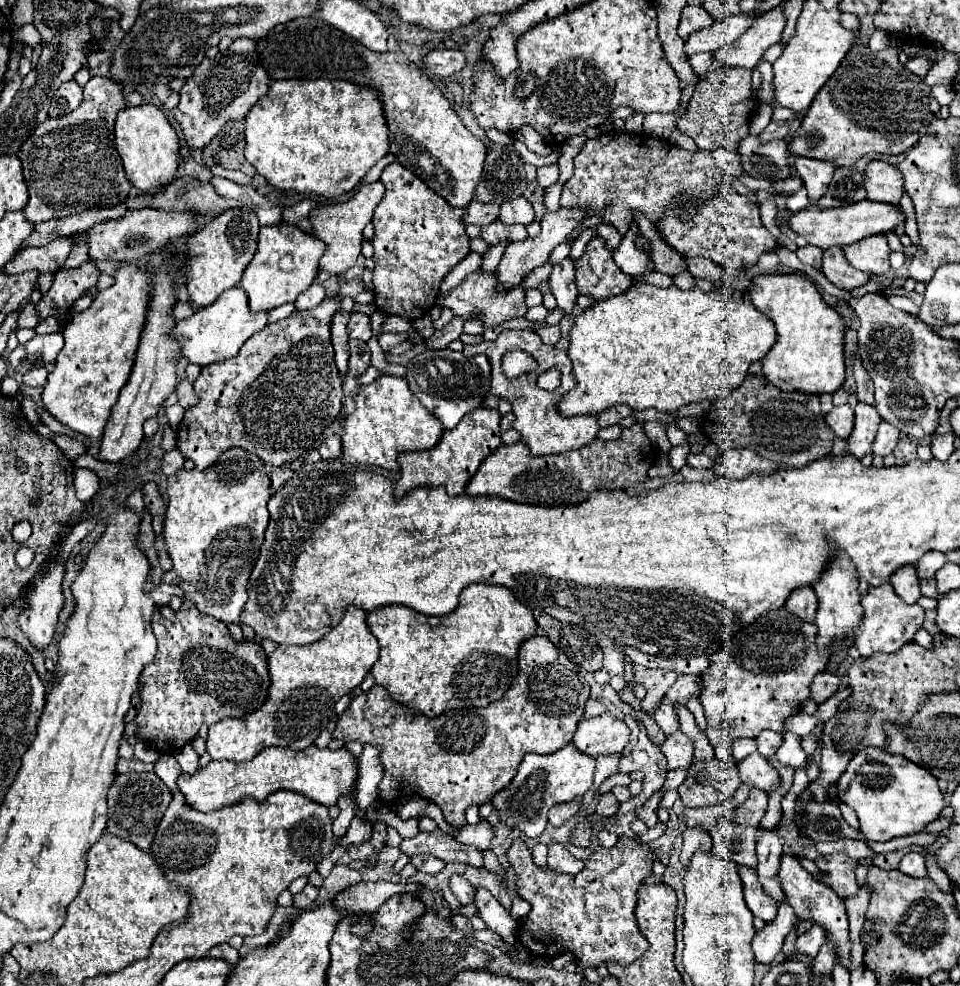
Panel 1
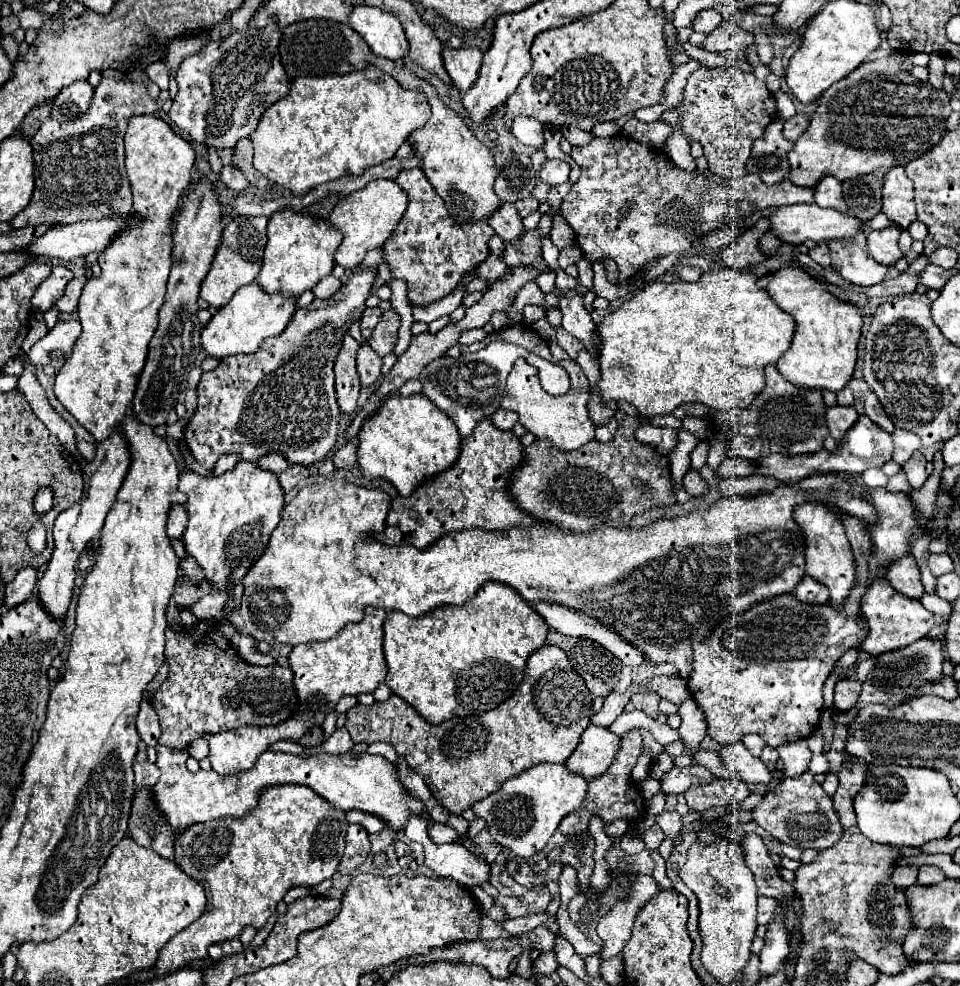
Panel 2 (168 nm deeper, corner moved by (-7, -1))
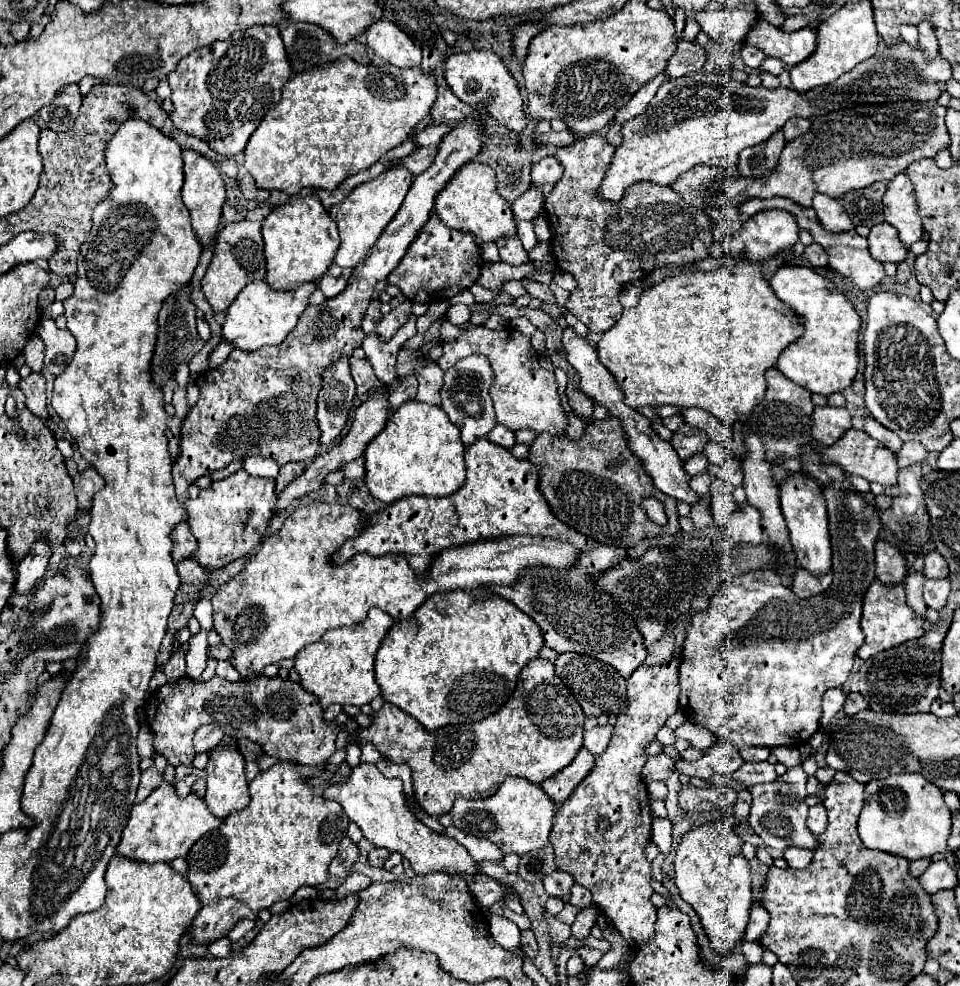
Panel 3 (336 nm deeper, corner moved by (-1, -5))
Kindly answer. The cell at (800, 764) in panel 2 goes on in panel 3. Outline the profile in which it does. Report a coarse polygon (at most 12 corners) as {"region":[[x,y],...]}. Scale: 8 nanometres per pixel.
{"region":[[793,746],[771,748],[781,764],[793,768],[799,762],[799,750]]}

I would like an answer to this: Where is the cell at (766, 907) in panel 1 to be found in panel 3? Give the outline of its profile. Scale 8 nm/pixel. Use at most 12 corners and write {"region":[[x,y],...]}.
{"region":[[755,904],[745,938],[759,940],[769,924],[767,912]]}

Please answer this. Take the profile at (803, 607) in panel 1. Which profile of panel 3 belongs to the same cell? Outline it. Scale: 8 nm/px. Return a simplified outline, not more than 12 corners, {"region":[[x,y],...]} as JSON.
{"region":[[799,568],[791,590],[799,598],[811,598],[831,586],[831,572],[813,576]]}

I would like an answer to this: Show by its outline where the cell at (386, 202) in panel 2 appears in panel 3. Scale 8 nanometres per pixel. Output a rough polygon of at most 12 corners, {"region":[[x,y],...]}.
{"region":[[403,166],[329,208],[335,264],[355,268],[397,214],[413,174]]}

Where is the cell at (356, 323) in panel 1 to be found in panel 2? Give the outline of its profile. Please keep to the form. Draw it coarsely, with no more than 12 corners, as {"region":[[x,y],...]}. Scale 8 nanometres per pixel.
{"region":[[365,308],[361,334],[371,338],[379,318],[379,308]]}

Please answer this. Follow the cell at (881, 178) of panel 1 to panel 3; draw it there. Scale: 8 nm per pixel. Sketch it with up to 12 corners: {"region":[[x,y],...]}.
{"region":[[901,172],[887,184],[883,216],[907,248],[921,240],[913,184]]}

